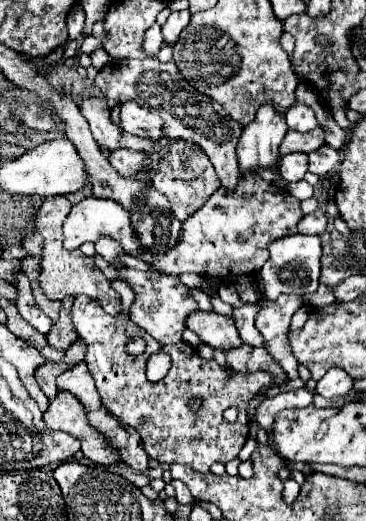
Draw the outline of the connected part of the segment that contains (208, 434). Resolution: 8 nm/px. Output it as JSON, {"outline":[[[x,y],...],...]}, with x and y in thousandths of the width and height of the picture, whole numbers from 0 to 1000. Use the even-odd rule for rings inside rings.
{"outline":[[[210,568],[194,595],[210,641],[238,660],[232,695],[260,726],[265,749],[276,756],[281,779],[325,802],[336,814],[369,821],[391,841],[402,871],[429,887],[505,891],[544,906],[571,906],[582,887],[626,887],[648,879],[669,845],[680,841],[680,802],[675,775],[719,741],[743,741],[740,718],[620,718],[587,691],[560,691],[544,683],[538,668],[489,656],[445,664],[462,676],[473,702],[462,718],[418,737],[396,726],[396,699],[418,676],[440,668],[396,633],[380,633],[347,607],[298,607],[265,576],[238,568]],[[385,645],[402,653],[402,672],[391,683],[352,683],[342,676],[347,653]],[[522,768],[549,768],[538,791],[516,783]],[[631,779],[653,783],[653,806],[626,814],[609,806],[609,791]]]}

